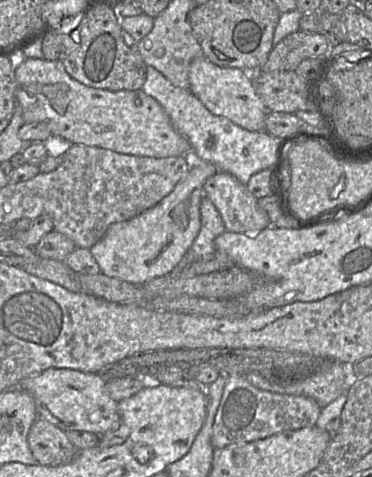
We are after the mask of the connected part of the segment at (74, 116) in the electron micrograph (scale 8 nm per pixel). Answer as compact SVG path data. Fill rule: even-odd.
M36 58L17 61L14 77L16 104L22 110L25 124L46 122L54 136L73 144L96 146L122 154L155 158L191 155L189 141L174 129L158 101L141 89L113 91L86 86L72 78L59 63Z

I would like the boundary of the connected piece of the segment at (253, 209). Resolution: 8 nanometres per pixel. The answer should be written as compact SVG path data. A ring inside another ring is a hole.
M218 171L207 178L203 184L203 196L211 200L218 210L226 231L247 235L257 234L271 224L267 213L259 207L258 198L230 173Z

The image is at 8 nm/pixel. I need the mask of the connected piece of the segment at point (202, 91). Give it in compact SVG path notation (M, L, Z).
M205 56L197 57L191 62L190 67L189 67L189 83L190 83L190 86L189 86L190 92L193 95L195 95L211 113L213 113L214 115L226 117L227 119L232 121L234 124L236 124L242 128L245 128L247 130L265 131L265 119L266 119L268 112L275 112L275 111L267 111L266 106L264 105L264 103L262 102L261 98L259 97L259 95L257 94L257 92L254 88L251 74L249 72L244 71L240 68L236 68L236 67L220 67L220 66L210 62Z

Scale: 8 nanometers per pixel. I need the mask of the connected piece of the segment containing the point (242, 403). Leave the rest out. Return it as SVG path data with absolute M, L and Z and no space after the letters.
M229 375L212 426L214 449L249 443L274 434L316 425L321 407L310 397L272 393L256 388L244 375Z

